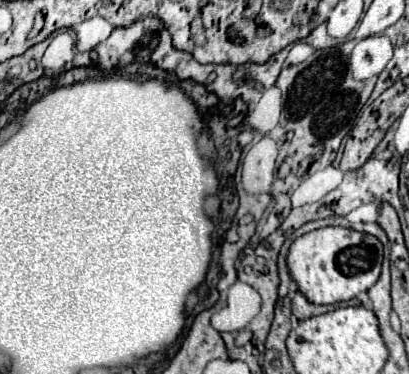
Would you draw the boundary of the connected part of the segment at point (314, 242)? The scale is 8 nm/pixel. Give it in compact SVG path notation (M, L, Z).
M323 227L309 231L293 241L287 255L289 273L299 291L315 305L349 301L371 289L381 273L383 245L377 237L347 227Z

